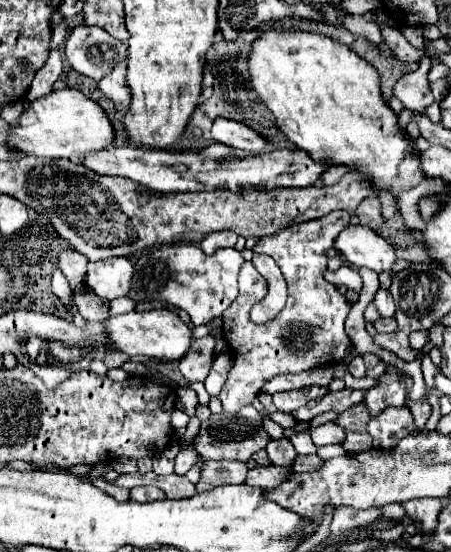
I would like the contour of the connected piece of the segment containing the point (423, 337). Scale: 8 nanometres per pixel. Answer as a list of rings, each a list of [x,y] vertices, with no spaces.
[[[415,331],[409,335],[409,347],[411,349],[421,349],[429,341],[429,331]]]

